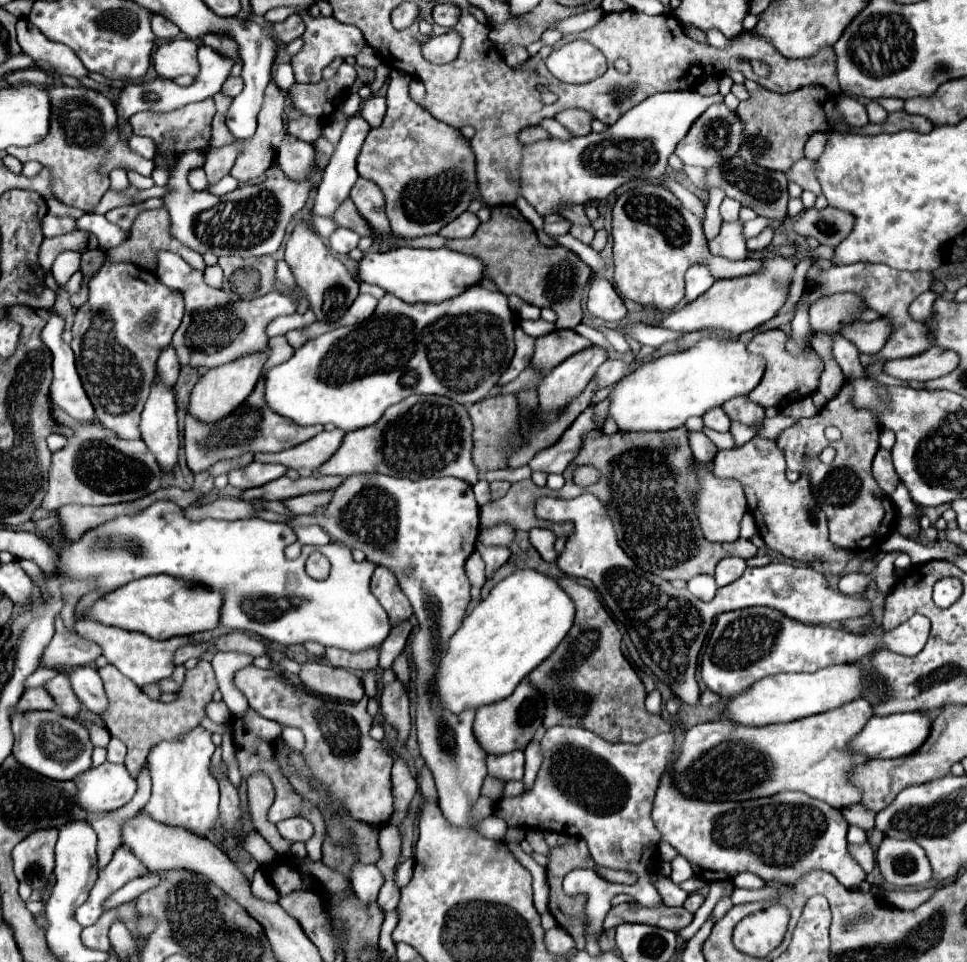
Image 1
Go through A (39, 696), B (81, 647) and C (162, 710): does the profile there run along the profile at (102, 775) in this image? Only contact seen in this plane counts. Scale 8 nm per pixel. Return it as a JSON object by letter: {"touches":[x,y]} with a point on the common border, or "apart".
{"A":"apart","B":"apart","C":{"touches":[128,771]}}

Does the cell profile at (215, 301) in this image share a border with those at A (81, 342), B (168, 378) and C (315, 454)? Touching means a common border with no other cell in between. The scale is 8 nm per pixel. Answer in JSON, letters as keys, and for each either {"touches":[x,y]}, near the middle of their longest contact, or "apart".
{"A":{"touches":[182,298]},"B":{"touches":[176,355]},"C":"apart"}

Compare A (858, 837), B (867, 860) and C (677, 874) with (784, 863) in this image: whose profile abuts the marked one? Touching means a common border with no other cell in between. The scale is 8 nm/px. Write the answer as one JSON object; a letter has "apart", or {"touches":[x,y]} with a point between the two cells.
{"A":{"touches":[846,835]},"B":{"touches":[855,860]},"C":{"touches":[687,861]}}

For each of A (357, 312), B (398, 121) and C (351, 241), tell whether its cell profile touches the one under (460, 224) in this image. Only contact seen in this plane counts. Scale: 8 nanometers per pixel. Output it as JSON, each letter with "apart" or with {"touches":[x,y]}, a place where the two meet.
{"A":"apart","B":{"touches":[452,220]},"C":"apart"}

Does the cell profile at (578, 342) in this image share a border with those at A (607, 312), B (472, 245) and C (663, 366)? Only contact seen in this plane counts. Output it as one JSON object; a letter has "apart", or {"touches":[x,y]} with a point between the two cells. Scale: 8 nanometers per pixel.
{"A":"apart","B":{"touches":[565,328]},"C":"apart"}

